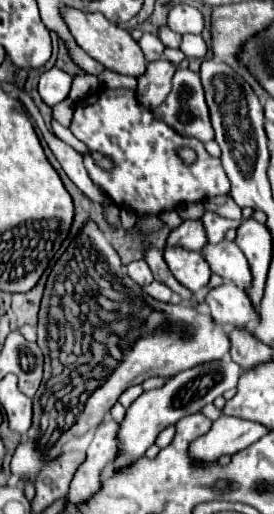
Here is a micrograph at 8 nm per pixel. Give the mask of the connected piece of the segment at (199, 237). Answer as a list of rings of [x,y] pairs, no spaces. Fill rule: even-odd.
[[[186,220],[182,226],[174,228],[166,240],[166,246],[184,246],[188,250],[202,250],[206,246],[206,234],[200,220]]]

